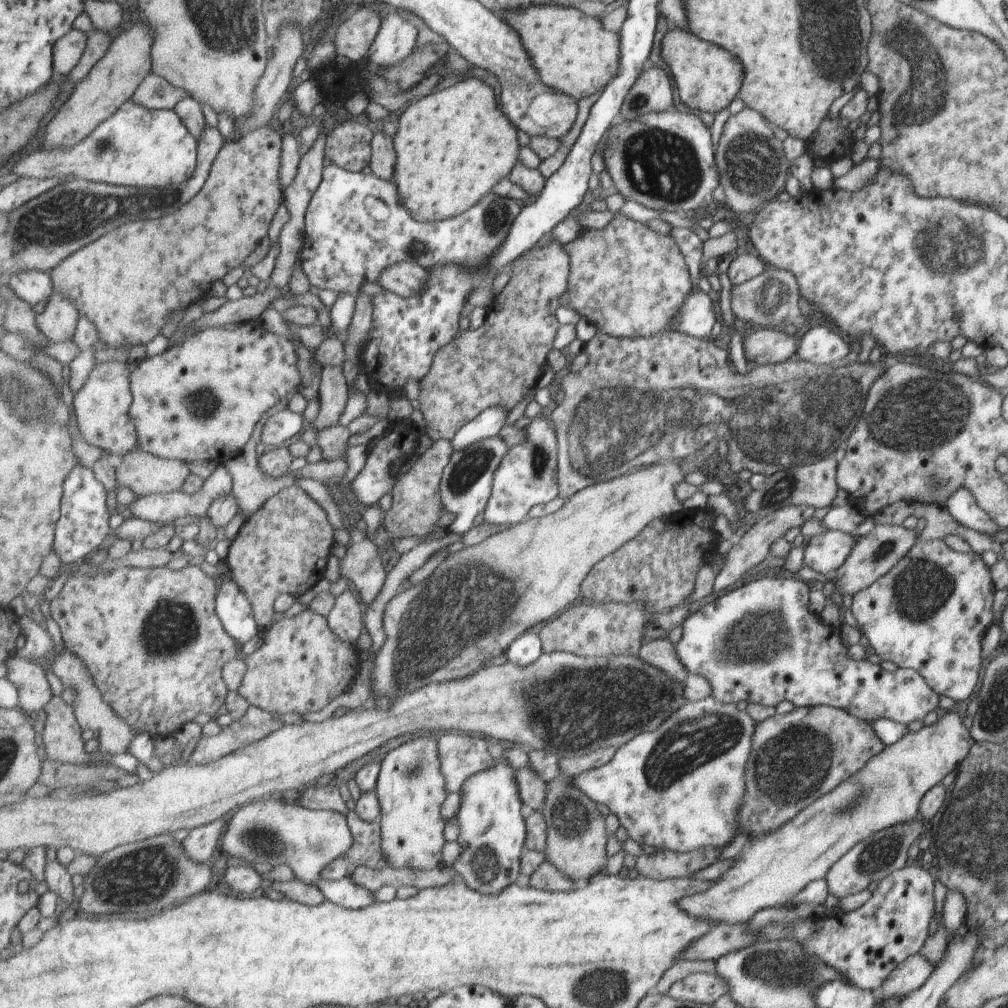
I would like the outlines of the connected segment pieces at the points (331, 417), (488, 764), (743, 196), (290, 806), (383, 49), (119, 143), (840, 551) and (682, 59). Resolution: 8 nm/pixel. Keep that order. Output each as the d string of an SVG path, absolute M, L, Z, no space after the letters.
M325 366L321 370L320 384L320 410L313 421L313 428L317 436L319 431L325 431L339 425L339 418L345 412L347 404L347 380L344 369L340 367Z
M447 732L437 737L437 744L449 792L461 790L470 776L491 769L496 764L485 737Z
M744 106L735 114L730 114L723 124L717 148L718 150L715 151L715 164L718 165L719 171L720 196L723 197L723 202L726 203L725 206L729 210L734 211L736 214L757 210L757 208L761 208L763 202L769 202L769 198L773 198L779 190L783 190L788 162L785 162L785 158L783 158L781 142L773 136L773 132L767 126L762 113Z
M269 796L255 799L240 807L227 821L226 831L220 840L218 850L219 863L223 858L242 858L247 866L281 866L286 864L294 873L295 878L309 885L313 880L319 880L321 873L335 860L345 857L354 845L354 836L348 825L348 816L331 809L315 810L313 808L293 803L291 796Z
M394 9L382 20L379 34L368 52L374 67L391 67L401 63L417 48L419 30L401 12Z
M129 99L117 112L104 120L90 135L79 144L65 147L61 152L58 148L41 149L30 156L20 157L19 162L9 171L21 177L38 179L85 179L94 183L107 183L124 187L167 188L185 183L198 167L198 140L191 134L182 117L175 109L150 109Z
M826 529L812 536L803 547L803 566L809 566L817 574L837 571L853 550L851 534Z
M685 28L665 31L660 40L660 57L667 64L667 70L675 81L679 100L688 112L701 111L715 115L733 100L741 90L745 69L738 57L719 45L696 37Z

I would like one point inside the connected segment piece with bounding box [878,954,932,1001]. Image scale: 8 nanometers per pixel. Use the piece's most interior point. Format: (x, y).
(910, 974)

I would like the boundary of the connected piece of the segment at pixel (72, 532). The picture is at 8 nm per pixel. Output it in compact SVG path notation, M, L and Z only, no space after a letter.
M76 466L65 479L62 515L56 526L54 552L59 556L64 571L72 562L79 563L105 546L113 532L109 526L112 512L107 506L106 486L97 480L94 468Z

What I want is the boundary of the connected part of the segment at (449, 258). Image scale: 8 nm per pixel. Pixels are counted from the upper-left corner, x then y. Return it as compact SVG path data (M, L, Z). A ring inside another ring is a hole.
M327 162L324 167L323 182L319 185L319 188L315 191L313 198L311 199L308 211L306 212L306 230L307 230L307 242L302 250L300 264L304 274L307 276L311 285L316 286L321 290L336 290L339 293L349 293L357 296L359 290L363 288L365 282L374 282L379 284L379 280L383 271L401 264L404 262L417 262L420 266L424 266L427 270L434 269L438 265L456 265L457 267L468 267L469 269L479 269L482 263L487 263L490 258L504 245L507 240L508 234L512 229L515 219L523 212L524 208L521 208L519 201L495 195L493 193L486 194L474 207L471 207L468 211L462 212L453 218L444 221L418 221L411 214L411 211L403 204L402 197L397 191L395 183L380 179L375 174L360 174L353 171L348 171L346 168L341 168L338 164Z

